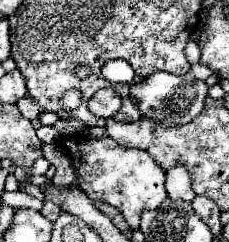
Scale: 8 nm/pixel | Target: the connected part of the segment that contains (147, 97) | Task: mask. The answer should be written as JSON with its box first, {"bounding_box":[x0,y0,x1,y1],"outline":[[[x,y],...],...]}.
{"bounding_box":[132,73,208,127],"outline":[[[158,73],[158,75],[150,75],[150,79],[144,79],[138,85],[132,85],[132,99],[136,99],[136,105],[142,111],[142,115],[160,121],[168,127],[190,123],[202,111],[206,93],[208,93],[208,85],[204,81],[196,81],[192,73],[186,75]]]}

